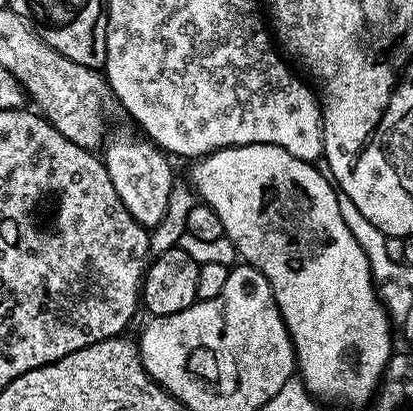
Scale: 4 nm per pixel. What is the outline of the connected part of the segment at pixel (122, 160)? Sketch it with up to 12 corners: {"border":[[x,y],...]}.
{"border":[[120,136],[104,153],[121,203],[151,230],[176,174],[152,142]]}

